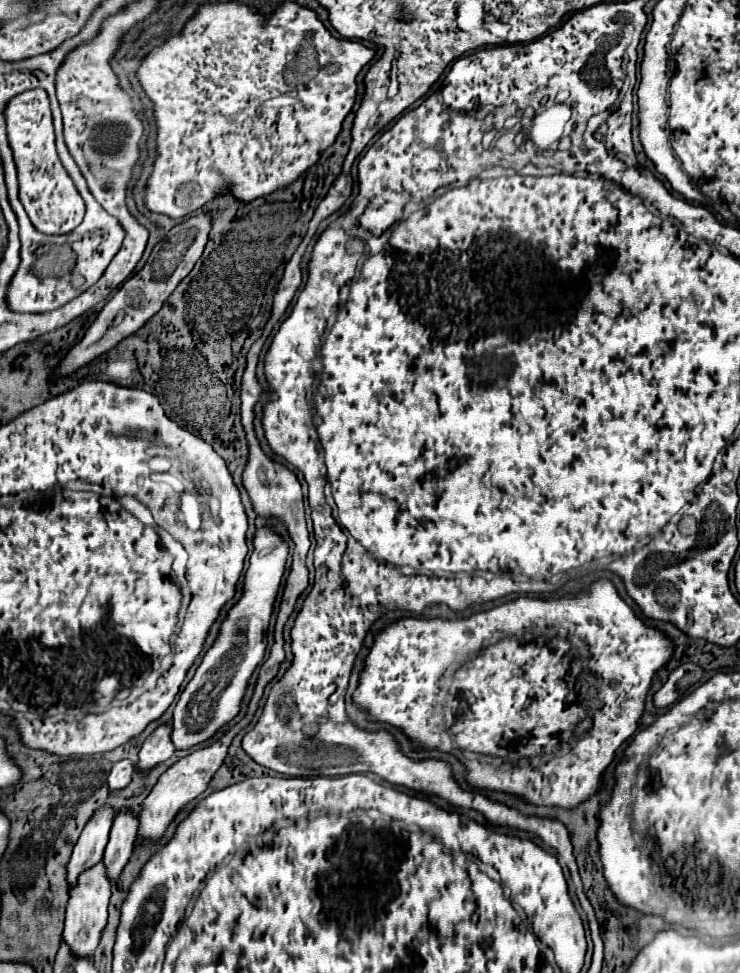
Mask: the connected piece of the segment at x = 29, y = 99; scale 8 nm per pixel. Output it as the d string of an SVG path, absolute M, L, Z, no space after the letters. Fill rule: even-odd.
M27 90L19 96L15 96L7 108L5 108L5 118L7 118L7 134L9 134L9 144L13 150L13 158L17 164L17 174L19 174L19 198L21 204L25 206L25 212L29 214L33 226L43 232L43 234L67 234L71 232L73 226L79 226L85 214L85 202L81 194L77 192L73 180L65 172L57 150L55 150L55 134L53 134L53 118L51 118L51 106L45 90Z

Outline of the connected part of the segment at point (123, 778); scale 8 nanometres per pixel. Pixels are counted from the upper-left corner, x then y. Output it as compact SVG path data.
M119 760L113 766L113 770L109 774L109 780L107 780L109 792L123 790L131 782L131 774L133 774L133 762L131 760Z

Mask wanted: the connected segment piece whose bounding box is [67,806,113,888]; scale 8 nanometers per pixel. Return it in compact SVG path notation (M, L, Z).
M101 806L95 816L89 820L85 830L81 832L79 842L73 848L73 856L67 862L67 882L69 888L75 888L75 882L79 874L85 870L93 868L95 864L101 862L103 850L109 840L109 830L111 830L111 818L113 818L113 808L111 806Z

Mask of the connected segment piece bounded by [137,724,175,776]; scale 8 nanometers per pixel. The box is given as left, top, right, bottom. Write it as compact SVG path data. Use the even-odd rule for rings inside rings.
M163 724L159 726L141 746L139 750L139 762L137 762L137 772L139 774L149 774L155 766L159 766L161 762L169 760L175 752L173 744L171 744L171 724Z

